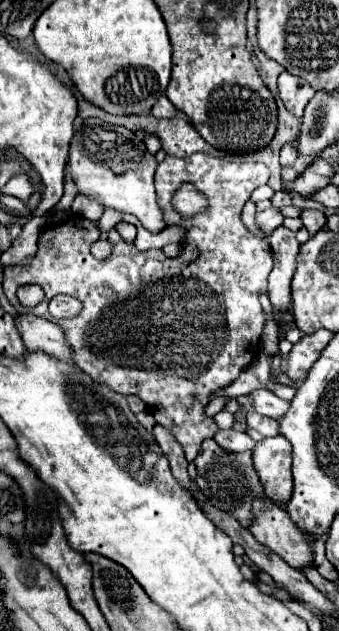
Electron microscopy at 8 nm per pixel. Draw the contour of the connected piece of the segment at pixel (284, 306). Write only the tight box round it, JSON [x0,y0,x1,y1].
[268,227,300,313]

